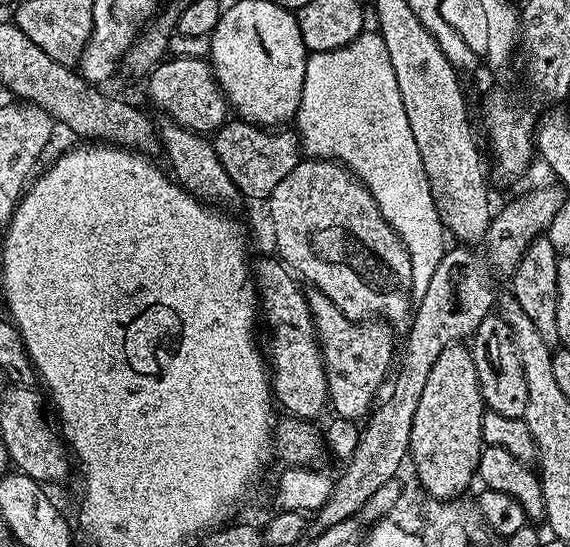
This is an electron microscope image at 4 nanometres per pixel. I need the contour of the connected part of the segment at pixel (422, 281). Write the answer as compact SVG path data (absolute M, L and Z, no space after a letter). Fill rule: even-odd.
M362 32L343 48L309 54L295 130L309 158L340 162L373 193L383 220L391 224L411 256L412 297L419 299L427 293L431 276L443 260L447 231L429 190L419 148L415 148L415 136L411 136L411 124L407 124L407 112L403 112L403 96L399 96L387 44L380 33L369 33Z

